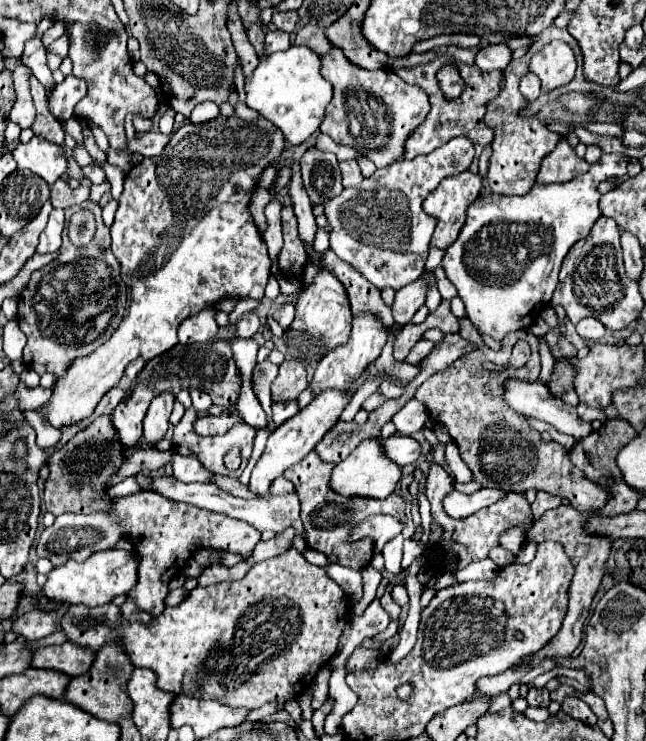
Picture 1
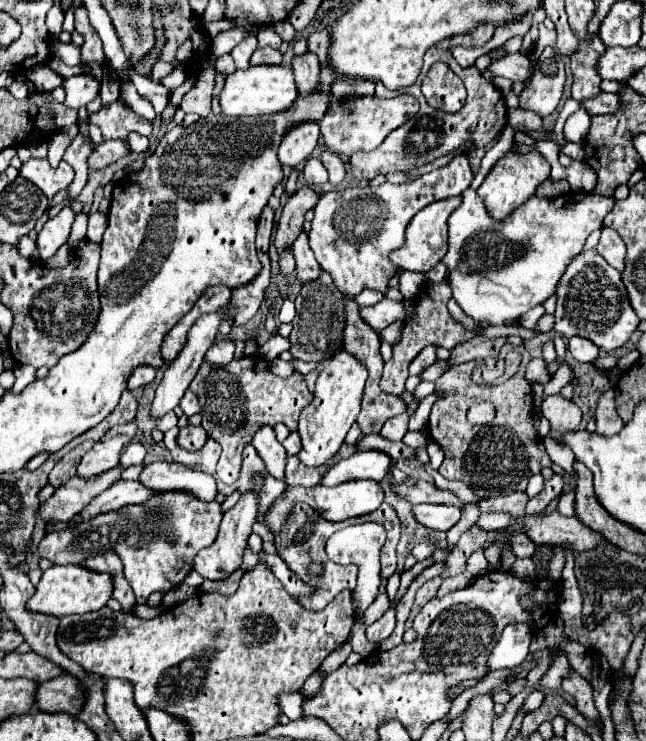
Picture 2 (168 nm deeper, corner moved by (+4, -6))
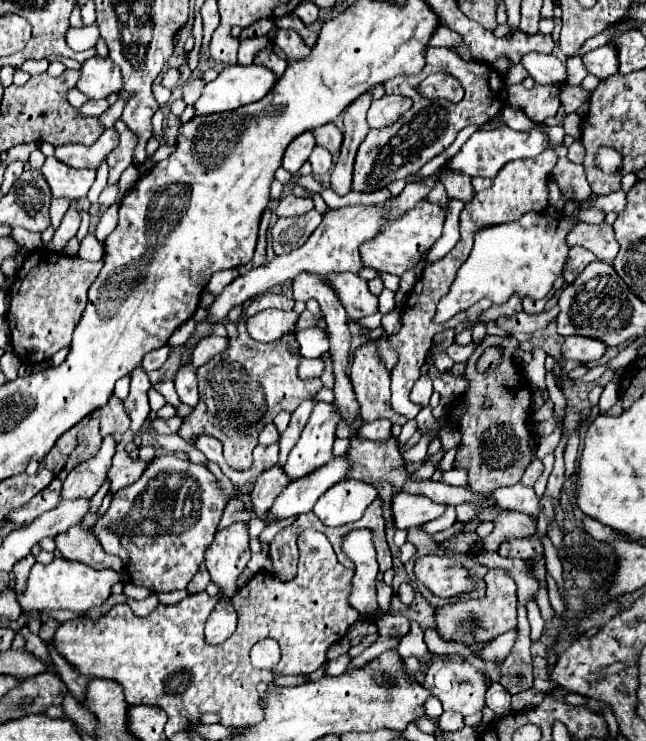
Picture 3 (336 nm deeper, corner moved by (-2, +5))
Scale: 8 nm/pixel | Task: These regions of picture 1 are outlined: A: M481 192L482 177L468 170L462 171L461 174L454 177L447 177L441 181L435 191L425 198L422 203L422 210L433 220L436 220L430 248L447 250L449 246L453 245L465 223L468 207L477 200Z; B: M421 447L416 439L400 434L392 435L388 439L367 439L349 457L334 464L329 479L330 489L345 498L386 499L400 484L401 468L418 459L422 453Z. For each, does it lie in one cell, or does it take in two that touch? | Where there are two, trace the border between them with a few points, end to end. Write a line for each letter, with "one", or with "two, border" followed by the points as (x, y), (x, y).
A: one
B: two, border (381, 438), (380, 444), (384, 454), (401, 467)

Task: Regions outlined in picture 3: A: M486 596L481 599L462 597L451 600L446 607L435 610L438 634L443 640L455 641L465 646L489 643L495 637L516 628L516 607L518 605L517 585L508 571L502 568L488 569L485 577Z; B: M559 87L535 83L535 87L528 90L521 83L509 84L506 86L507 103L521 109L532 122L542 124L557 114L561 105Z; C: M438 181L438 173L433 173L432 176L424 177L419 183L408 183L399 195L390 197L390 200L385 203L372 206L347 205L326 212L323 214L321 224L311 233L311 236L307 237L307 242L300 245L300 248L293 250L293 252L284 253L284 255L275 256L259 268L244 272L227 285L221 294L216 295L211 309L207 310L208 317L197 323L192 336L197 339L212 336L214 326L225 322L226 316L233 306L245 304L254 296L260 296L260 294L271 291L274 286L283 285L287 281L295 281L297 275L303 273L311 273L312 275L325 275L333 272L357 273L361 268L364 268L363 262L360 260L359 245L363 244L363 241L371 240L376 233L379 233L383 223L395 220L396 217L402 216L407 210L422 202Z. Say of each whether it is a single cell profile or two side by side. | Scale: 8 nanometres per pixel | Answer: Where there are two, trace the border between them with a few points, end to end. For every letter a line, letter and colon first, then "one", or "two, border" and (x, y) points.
A: one
B: one
C: one

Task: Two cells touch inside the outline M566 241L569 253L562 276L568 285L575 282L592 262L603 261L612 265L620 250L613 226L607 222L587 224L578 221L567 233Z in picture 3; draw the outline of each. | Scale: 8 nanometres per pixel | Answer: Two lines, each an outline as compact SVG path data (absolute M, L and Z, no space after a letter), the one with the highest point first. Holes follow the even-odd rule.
M578 221L567 233L566 241L569 249L581 247L598 256L598 261L609 265L612 265L620 250L614 237L613 226L607 222L587 224Z
M574 247L569 249L567 260L562 272L564 282L571 285L572 282L578 278L581 272L584 272L585 267L592 262L598 261L598 256L585 250L581 247Z

